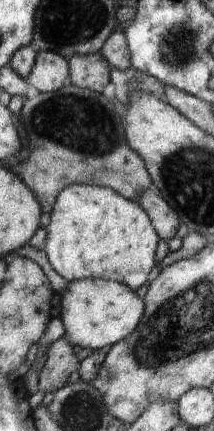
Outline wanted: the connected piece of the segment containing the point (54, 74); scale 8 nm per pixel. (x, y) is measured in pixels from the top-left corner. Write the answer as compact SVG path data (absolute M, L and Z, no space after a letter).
M39 51L25 80L37 93L54 93L70 79L70 62L55 51Z

